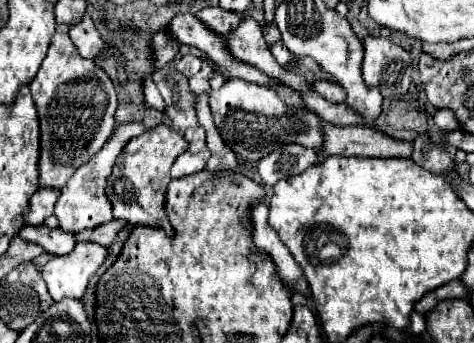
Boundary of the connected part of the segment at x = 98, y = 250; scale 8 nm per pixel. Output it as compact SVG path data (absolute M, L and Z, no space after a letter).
M76 243L76 249L72 249L72 253L64 255L64 257L52 257L40 271L42 277L48 285L48 293L52 295L54 301L60 301L64 297L72 297L72 299L80 299L90 277L98 271L98 267L104 263L106 259L106 247L98 245L98 243Z

